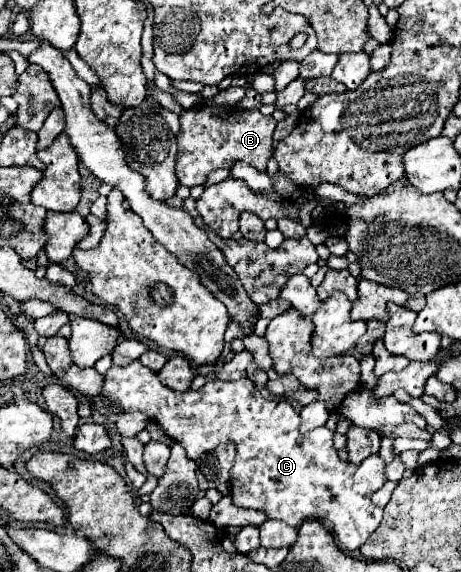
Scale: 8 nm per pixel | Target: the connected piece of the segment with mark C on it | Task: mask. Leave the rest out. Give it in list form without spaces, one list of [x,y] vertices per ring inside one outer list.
[[[132,361],[128,367],[110,367],[102,389],[102,399],[112,407],[138,409],[148,415],[186,449],[190,459],[198,459],[200,453],[210,451],[220,443],[232,441],[236,445],[236,461],[230,471],[230,495],[238,507],[264,511],[268,519],[282,519],[292,527],[300,527],[308,519],[318,519],[328,525],[328,529],[336,535],[340,549],[346,553],[360,549],[382,521],[382,507],[372,503],[372,493],[386,483],[386,463],[378,455],[370,455],[362,465],[340,461],[332,443],[332,433],[326,427],[300,433],[300,415],[296,409],[280,397],[264,399],[256,385],[246,377],[240,381],[214,379],[198,391],[190,389],[186,393],[176,393],[168,387],[162,387],[156,371],[150,371],[140,361]]]

